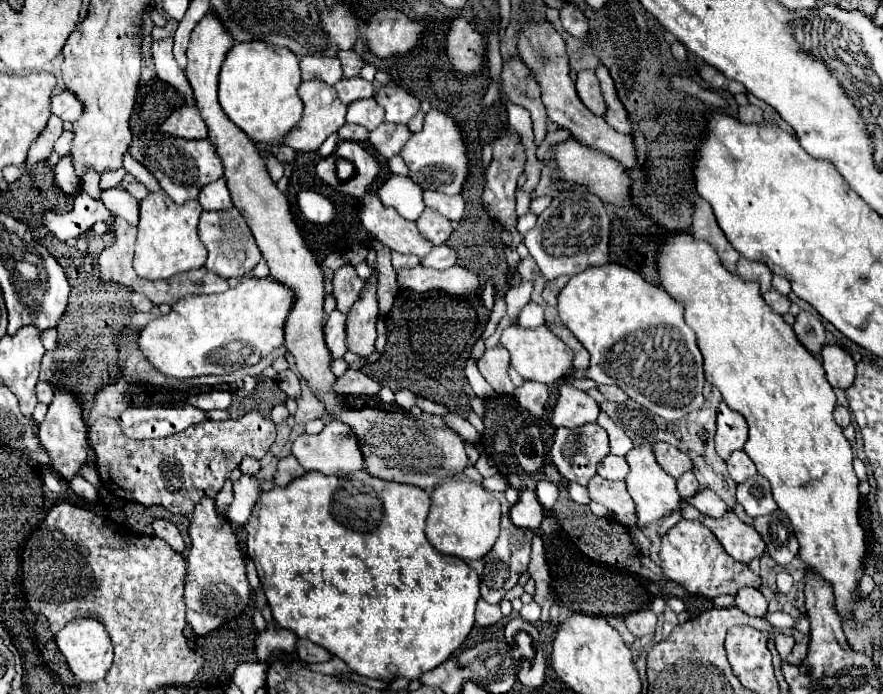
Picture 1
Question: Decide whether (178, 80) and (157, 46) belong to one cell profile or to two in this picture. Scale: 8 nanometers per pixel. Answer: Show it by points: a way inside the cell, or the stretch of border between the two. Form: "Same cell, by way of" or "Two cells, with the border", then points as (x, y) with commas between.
Same cell, by way of (165, 64)

